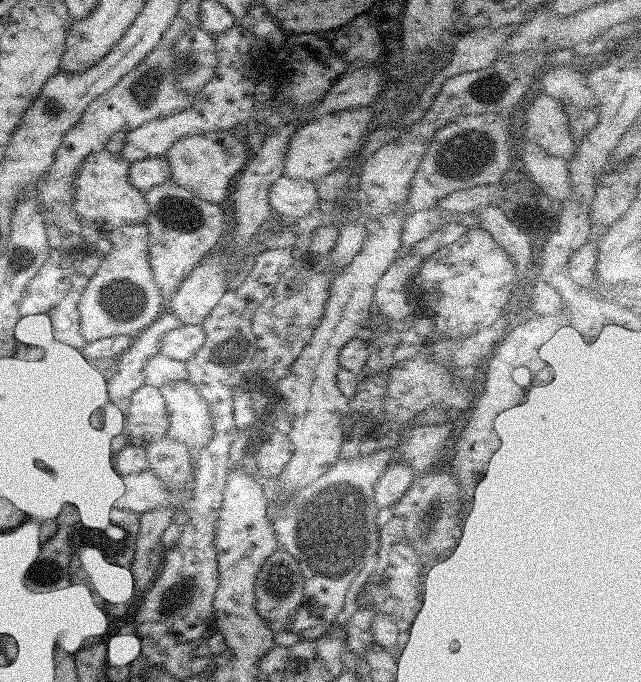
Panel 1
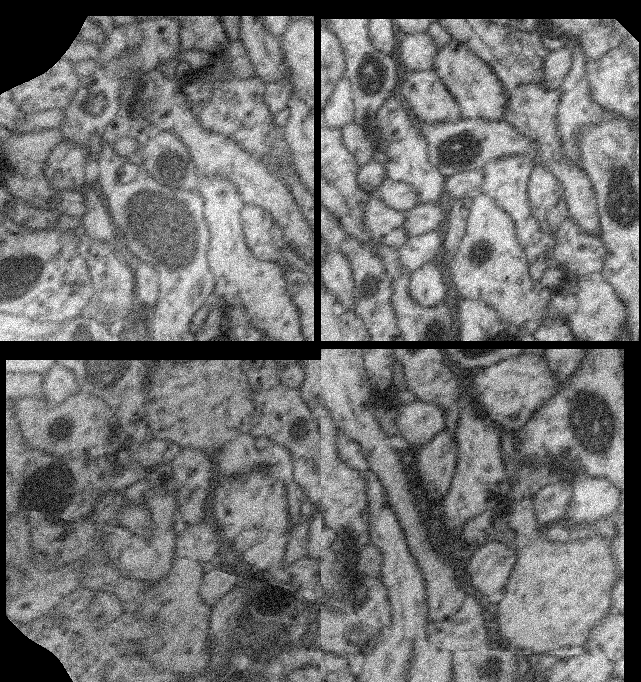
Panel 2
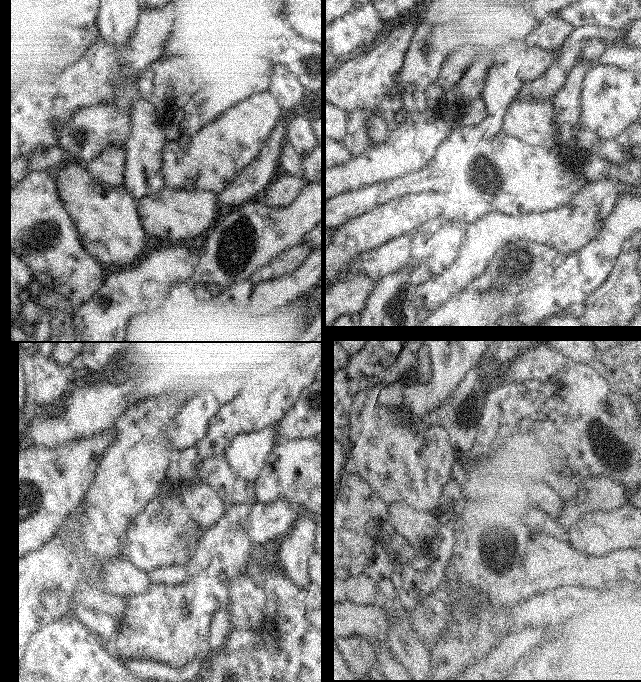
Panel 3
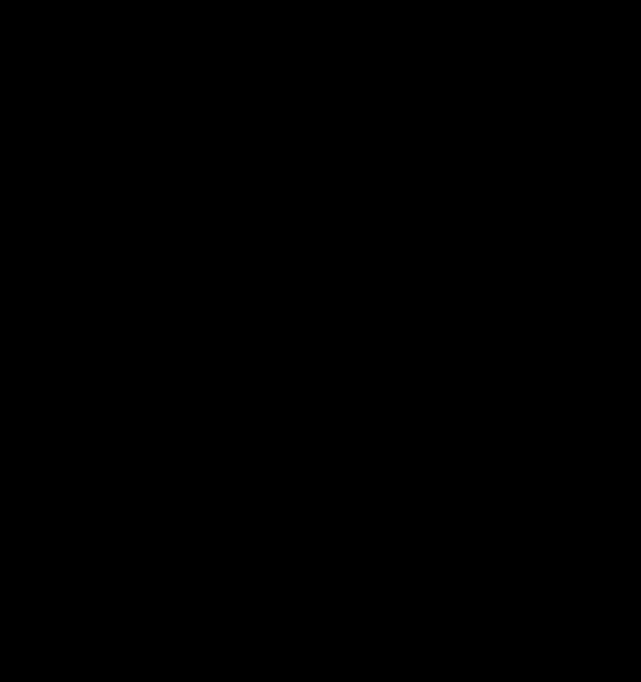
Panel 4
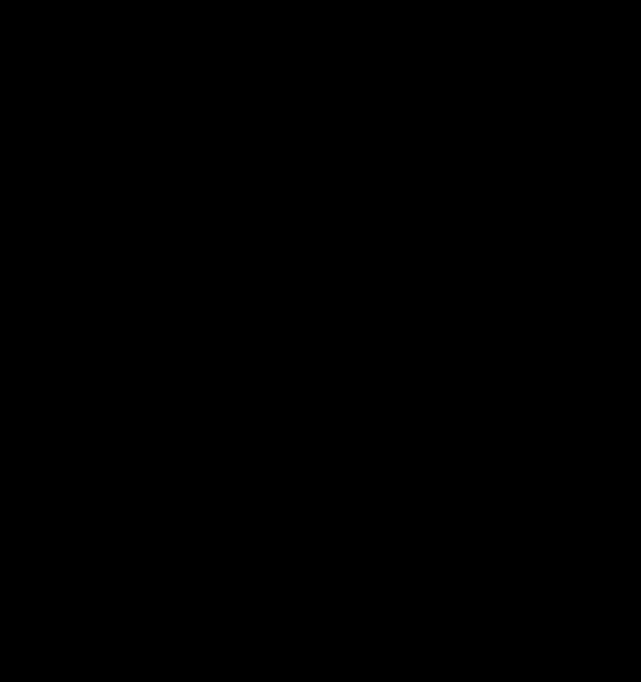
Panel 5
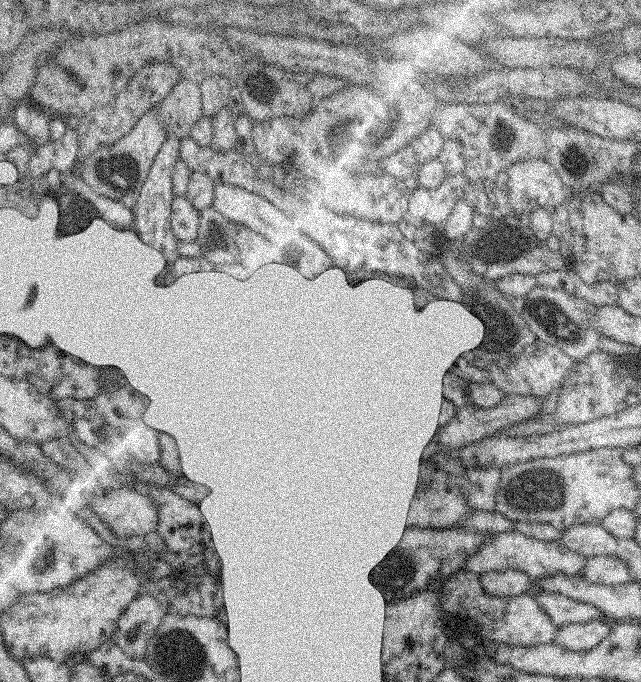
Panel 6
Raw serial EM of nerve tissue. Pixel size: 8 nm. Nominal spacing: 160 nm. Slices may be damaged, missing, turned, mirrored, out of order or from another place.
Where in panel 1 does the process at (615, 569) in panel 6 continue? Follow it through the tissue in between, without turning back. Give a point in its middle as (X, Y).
(89, 663)

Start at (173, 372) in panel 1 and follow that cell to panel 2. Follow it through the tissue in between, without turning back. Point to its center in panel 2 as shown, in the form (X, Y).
(425, 217)

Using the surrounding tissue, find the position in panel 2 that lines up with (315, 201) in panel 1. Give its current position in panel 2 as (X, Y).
(392, 442)

